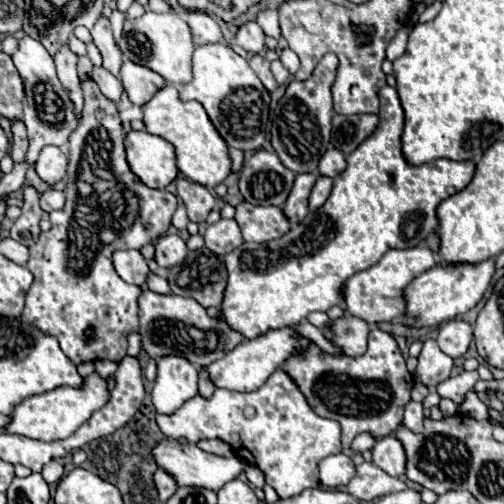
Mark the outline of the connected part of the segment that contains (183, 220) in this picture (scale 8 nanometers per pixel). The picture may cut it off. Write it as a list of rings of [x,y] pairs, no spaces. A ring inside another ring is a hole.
[[[180,202],[178,208],[176,208],[176,212],[174,212],[174,216],[172,216],[172,226],[174,226],[176,230],[186,230],[186,224],[188,224],[186,208],[184,208],[184,204]]]

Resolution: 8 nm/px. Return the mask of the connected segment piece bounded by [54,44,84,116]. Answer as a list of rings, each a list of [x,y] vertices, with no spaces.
[[[62,44],[60,50],[54,56],[54,62],[56,62],[58,78],[64,84],[64,88],[70,92],[70,98],[76,104],[76,114],[80,116],[84,100],[82,100],[82,90],[80,90],[80,78],[78,78],[78,72],[76,72],[78,56],[68,48],[68,44]]]

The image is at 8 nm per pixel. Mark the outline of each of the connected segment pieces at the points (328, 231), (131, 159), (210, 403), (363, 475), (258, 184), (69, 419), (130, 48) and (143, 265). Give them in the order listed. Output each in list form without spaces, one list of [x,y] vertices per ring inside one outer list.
[[[384,86],[380,90],[380,124],[370,138],[366,138],[352,154],[346,156],[346,170],[334,178],[334,188],[330,198],[316,212],[306,216],[300,224],[292,226],[288,234],[282,238],[270,240],[268,244],[244,242],[236,250],[226,256],[228,268],[228,286],[222,302],[222,316],[226,322],[242,332],[244,338],[252,340],[260,334],[266,334],[272,328],[296,326],[310,312],[320,310],[328,312],[332,306],[344,306],[344,298],[340,296],[340,288],[344,288],[344,280],[354,276],[356,272],[368,270],[374,266],[380,256],[390,248],[414,248],[430,232],[438,228],[436,208],[442,200],[452,194],[464,190],[474,174],[472,162],[454,162],[446,158],[438,158],[424,166],[410,166],[400,148],[400,134],[404,128],[404,110],[398,100],[398,92],[392,86]]]
[[[146,130],[126,134],[126,154],[132,172],[150,188],[166,188],[178,176],[174,146]]]
[[[278,368],[256,392],[216,388],[210,398],[196,394],[172,412],[172,416],[156,414],[156,422],[172,440],[186,438],[190,444],[202,438],[224,440],[238,458],[264,472],[266,484],[270,484],[280,498],[292,498],[306,488],[318,488],[320,460],[342,450],[340,424],[318,416],[282,368]]]
[[[360,464],[356,468],[356,476],[348,484],[348,492],[358,500],[376,500],[380,496],[404,490],[406,484],[400,478],[388,476],[374,464]]]
[[[256,150],[240,172],[240,192],[258,206],[284,206],[294,184],[294,172],[284,168],[276,152]]]
[[[92,372],[90,376],[84,378],[84,384],[80,384],[80,388],[60,386],[50,392],[26,398],[22,404],[16,406],[16,410],[12,414],[12,422],[8,424],[6,430],[10,434],[22,434],[22,436],[28,436],[34,440],[44,440],[44,442],[68,438],[72,432],[76,432],[76,428],[80,424],[84,424],[108,400],[110,400],[108,380],[102,378],[98,372]]]
[[[148,10],[140,18],[134,18],[134,20],[128,18],[124,22],[124,32],[118,40],[118,46],[128,60],[158,72],[168,84],[186,84],[192,80],[190,58],[194,52],[194,42],[192,42],[188,24],[176,12],[158,14]]]
[[[138,250],[116,252],[114,254],[114,268],[124,282],[136,284],[136,286],[144,286],[148,274],[150,274],[148,262],[144,260],[144,256]]]

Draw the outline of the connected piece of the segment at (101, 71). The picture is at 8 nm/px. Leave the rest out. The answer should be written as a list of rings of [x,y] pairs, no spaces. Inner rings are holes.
[[[94,66],[92,80],[100,86],[100,92],[102,92],[106,98],[110,98],[112,102],[120,102],[120,96],[122,96],[122,92],[124,92],[124,88],[122,88],[122,82],[120,82],[114,74],[110,74],[110,72],[108,72],[106,68],[102,68],[102,66]]]

